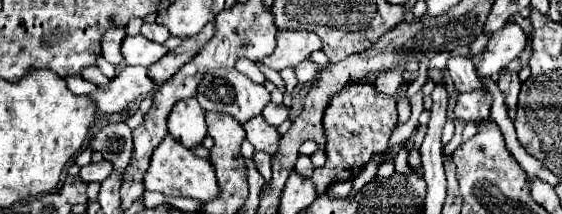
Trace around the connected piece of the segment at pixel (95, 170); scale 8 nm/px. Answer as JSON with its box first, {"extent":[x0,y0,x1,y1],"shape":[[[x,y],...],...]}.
{"extent":[79,161,113,183],"shape":[[[101,161],[101,163],[89,163],[85,167],[81,167],[81,173],[79,177],[85,181],[85,183],[91,183],[91,181],[97,181],[101,183],[103,179],[107,179],[113,171],[113,165],[109,161]]]}

